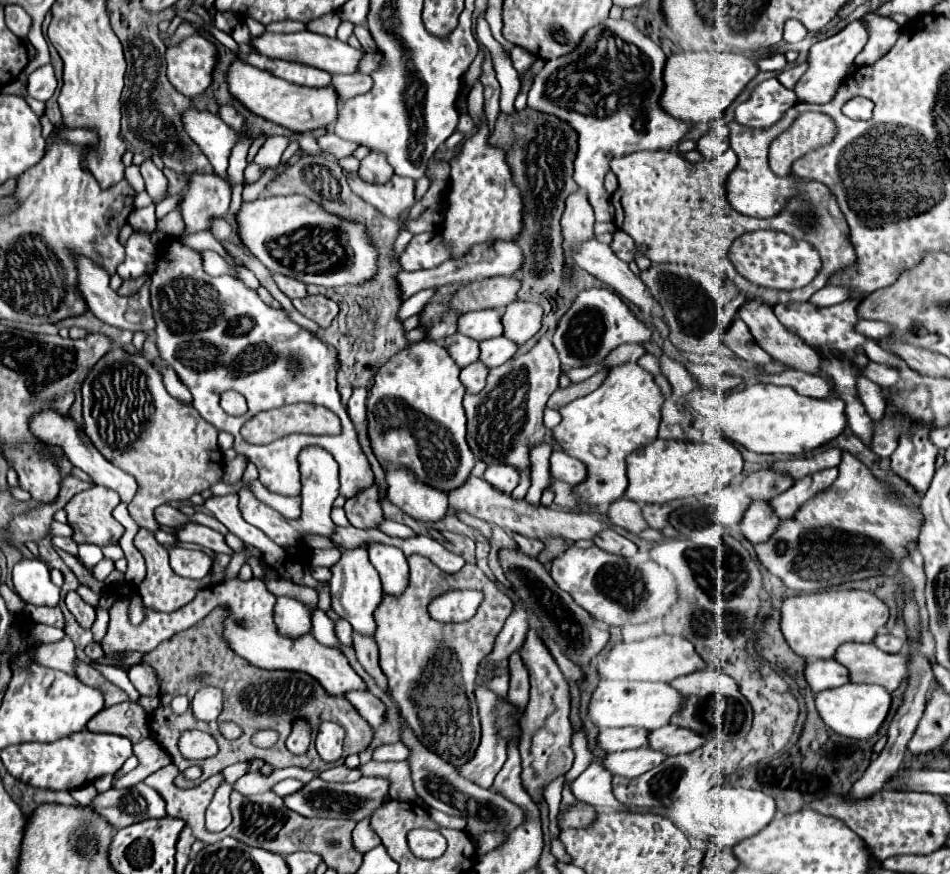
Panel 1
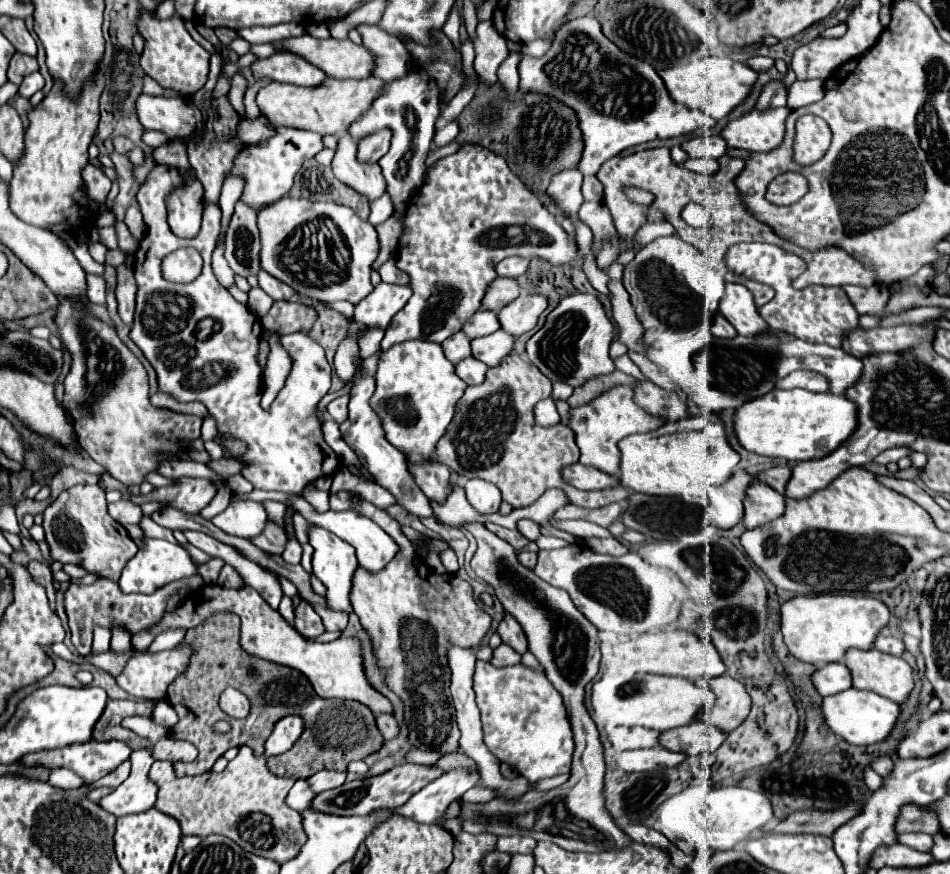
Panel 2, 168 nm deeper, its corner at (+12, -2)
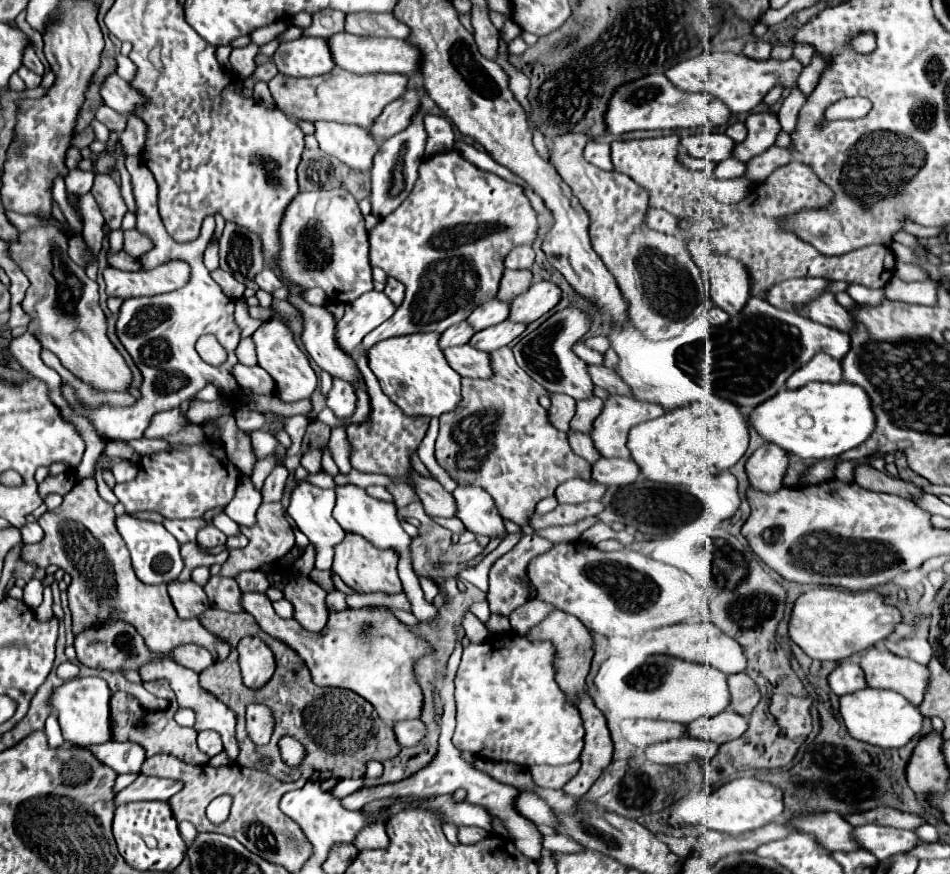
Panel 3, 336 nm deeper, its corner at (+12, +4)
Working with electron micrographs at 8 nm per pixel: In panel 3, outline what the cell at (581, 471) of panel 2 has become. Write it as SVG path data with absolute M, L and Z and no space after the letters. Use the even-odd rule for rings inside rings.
M601 458L593 464L593 478L601 484L617 484L617 486L625 486L625 484L633 484L639 478L641 470L639 466L627 458Z

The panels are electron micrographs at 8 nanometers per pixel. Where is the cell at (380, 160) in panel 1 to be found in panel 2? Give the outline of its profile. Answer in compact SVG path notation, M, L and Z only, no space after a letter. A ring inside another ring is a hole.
M381 130L363 138L359 142L357 158L363 160L365 164L377 164L381 156L385 156L385 152L389 150L389 140L391 140L391 130Z

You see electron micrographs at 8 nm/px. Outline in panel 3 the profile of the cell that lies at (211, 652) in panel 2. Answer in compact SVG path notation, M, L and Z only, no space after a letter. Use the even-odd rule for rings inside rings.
M209 608L209 610L205 610L205 614L199 616L199 622L201 622L211 634L215 634L215 636L227 640L227 642L233 646L229 658L223 660L223 662L215 662L213 666L209 666L207 670L203 670L203 672L199 674L199 680L201 680L201 686L203 686L205 690L209 690L217 700L221 700L223 704L227 704L227 706L235 712L235 718L237 718L237 744L239 744L237 764L249 766L249 768L261 766L261 764L259 764L259 758L261 758L261 756L269 756L269 758L271 758L271 750L277 748L277 742L279 742L281 736L295 736L295 738L305 746L307 756L305 756L303 764L297 766L297 768L285 766L285 762L281 760L281 756L275 756L275 758L273 758L273 766L267 766L265 772L267 772L267 774L273 774L277 780L291 780L291 782L293 782L293 780L299 780L299 778L303 778L303 780L329 780L329 778L345 780L345 778L361 778L361 776L365 776L365 770L367 770L367 762L369 762L369 760L385 762L385 760L395 758L395 756L399 754L401 746L399 746L399 742L397 742L397 738L395 738L395 734L393 734L393 728L391 728L389 724L385 724L385 722L379 718L379 714L375 712L375 708L373 708L367 700L363 700L359 694L355 694L355 692L351 692L351 690L321 688L321 686L313 684L311 674L309 674L305 662L301 662L301 656L299 656L295 650L289 650L289 646L285 646L285 642L277 642L275 638L271 638L269 634L265 634L265 632L257 626L257 622L255 622L255 618L253 618L251 614L247 614L247 612L231 614L231 612L223 612L223 610ZM243 636L259 636L259 638L273 650L273 654L275 654L277 670L275 670L273 678L271 678L263 688L259 688L259 690L247 688L247 686L241 682L241 672L239 672L239 662L237 662L237 650L235 650L235 646L237 646L237 642L239 642ZM251 702L263 702L263 704L267 704L267 706L273 710L273 716L275 716L275 732L273 732L273 738L271 738L269 746L253 748L253 744L251 744L251 740L249 740L249 736L247 736L247 732L245 732L245 708L247 708L247 704L251 704ZM357 760L363 760L363 768L361 768L361 764L359 764ZM351 770L355 770L355 772L359 770L359 776L345 776L345 774L351 772ZM341 772L345 772L345 774L341 776Z

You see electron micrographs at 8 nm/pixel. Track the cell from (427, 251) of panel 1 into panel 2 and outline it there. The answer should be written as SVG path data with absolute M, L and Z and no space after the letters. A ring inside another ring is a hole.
M397 252L391 254L391 258L379 268L381 280L389 284L409 284L409 274L401 268L397 268Z

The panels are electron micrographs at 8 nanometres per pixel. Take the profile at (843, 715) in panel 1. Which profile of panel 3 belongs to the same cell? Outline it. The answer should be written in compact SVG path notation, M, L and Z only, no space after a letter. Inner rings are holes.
M865 688L861 692L841 696L841 716L853 738L879 748L903 748L923 728L923 716L919 708L893 690Z

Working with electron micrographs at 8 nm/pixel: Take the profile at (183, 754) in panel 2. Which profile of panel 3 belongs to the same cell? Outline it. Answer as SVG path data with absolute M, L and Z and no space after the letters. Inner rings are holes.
M157 680L147 682L147 690L153 692L159 698L167 700L167 710L145 710L139 700L127 692L113 692L111 694L111 726L113 726L113 740L117 742L137 742L147 750L147 756L155 754L173 754L189 764L207 764L209 758L197 748L197 730L195 728L183 728L179 726L173 716L179 710L179 704L175 700L175 692L171 690L169 682Z

